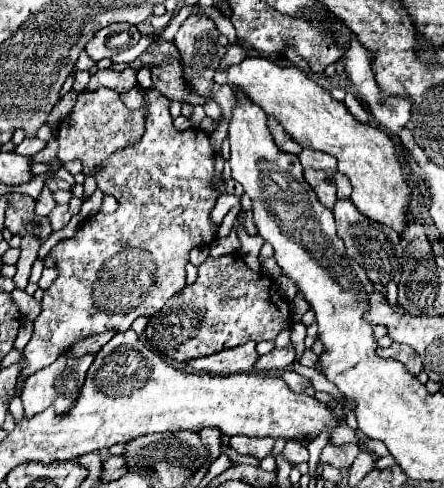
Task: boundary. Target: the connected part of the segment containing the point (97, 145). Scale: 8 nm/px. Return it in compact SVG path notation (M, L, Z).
M101 87L97 91L81 91L75 107L65 119L65 125L59 125L57 157L61 163L77 159L83 163L85 175L95 175L105 157L109 157L113 151L133 145L141 137L141 131L145 131L145 111L127 109L115 89Z

